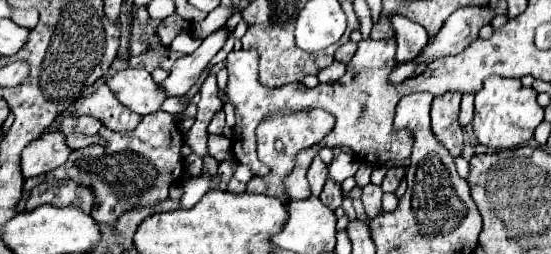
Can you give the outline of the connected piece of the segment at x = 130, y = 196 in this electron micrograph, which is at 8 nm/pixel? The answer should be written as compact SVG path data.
M159 110L143 118L143 122L129 132L113 132L101 128L103 144L93 144L83 150L73 150L67 164L49 172L57 180L71 178L73 182L91 188L93 192L93 218L99 224L107 224L117 232L117 222L123 212L131 208L147 208L167 200L171 182L179 182L183 176L183 134L177 128L177 120Z

